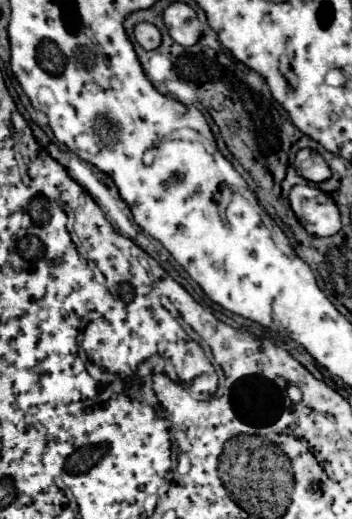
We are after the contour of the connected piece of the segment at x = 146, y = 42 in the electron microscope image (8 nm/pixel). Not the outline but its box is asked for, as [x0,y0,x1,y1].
[134,22,160,50]

